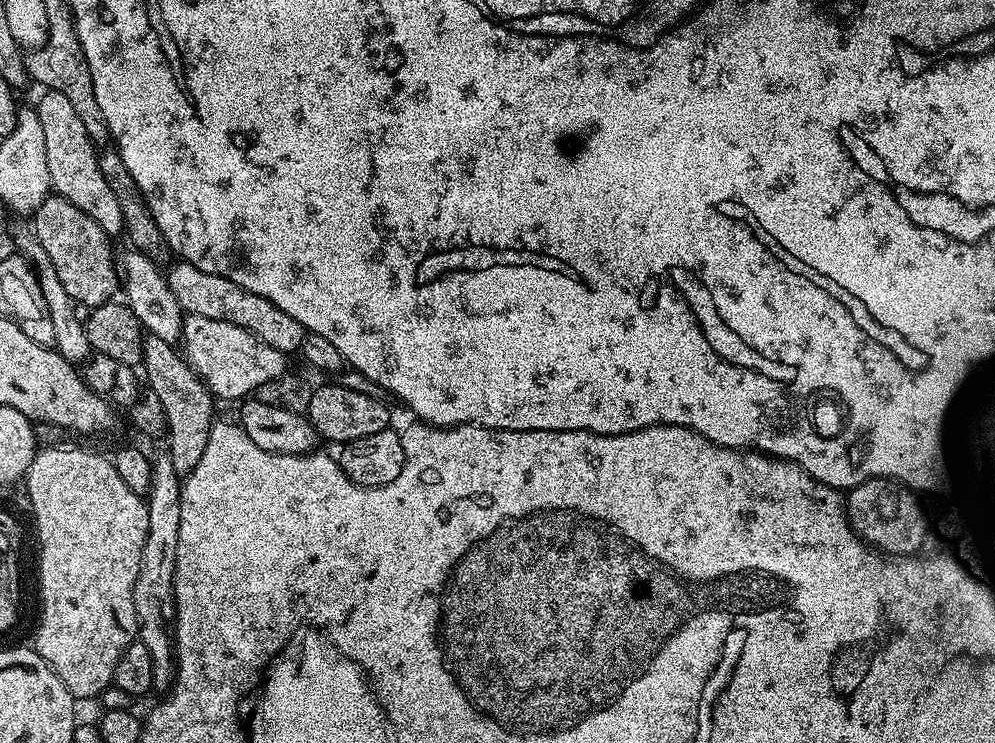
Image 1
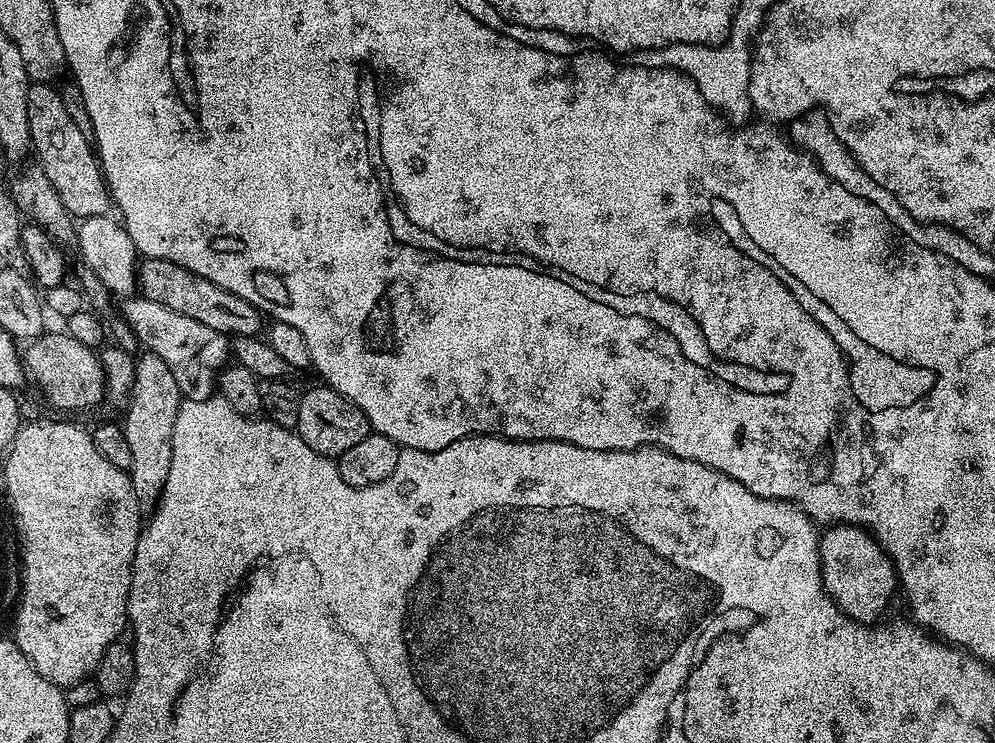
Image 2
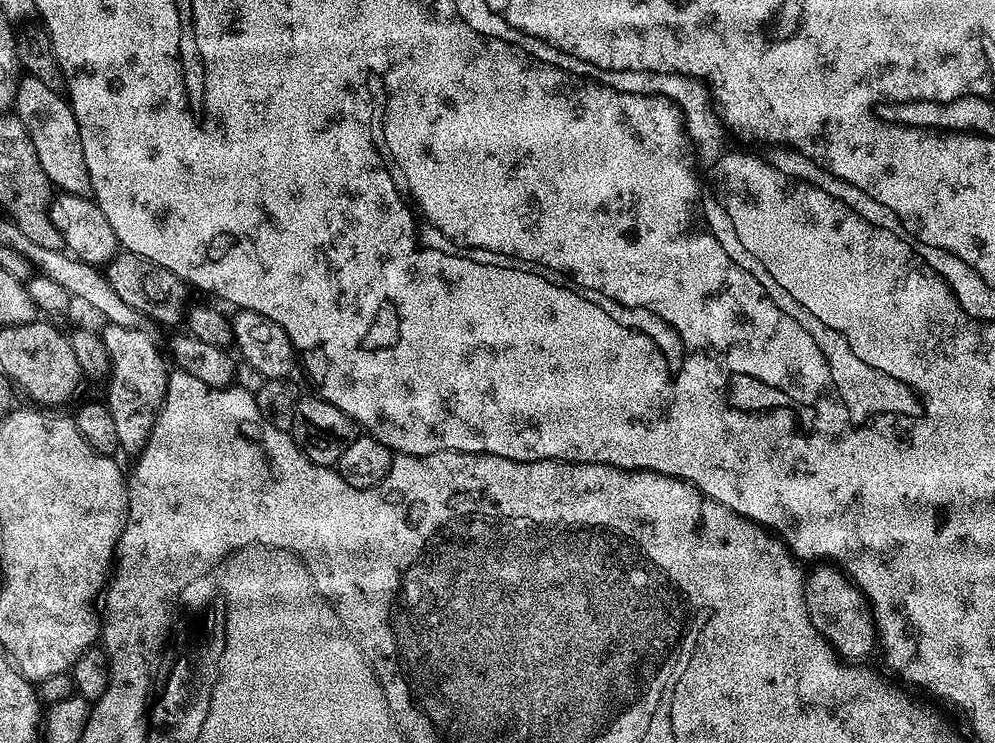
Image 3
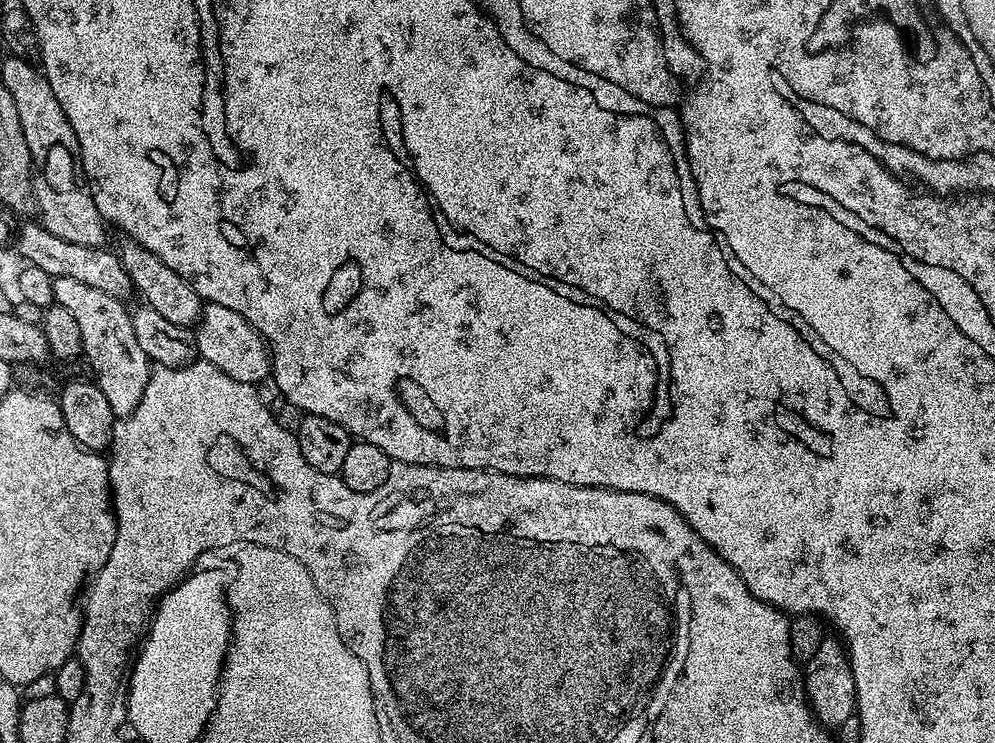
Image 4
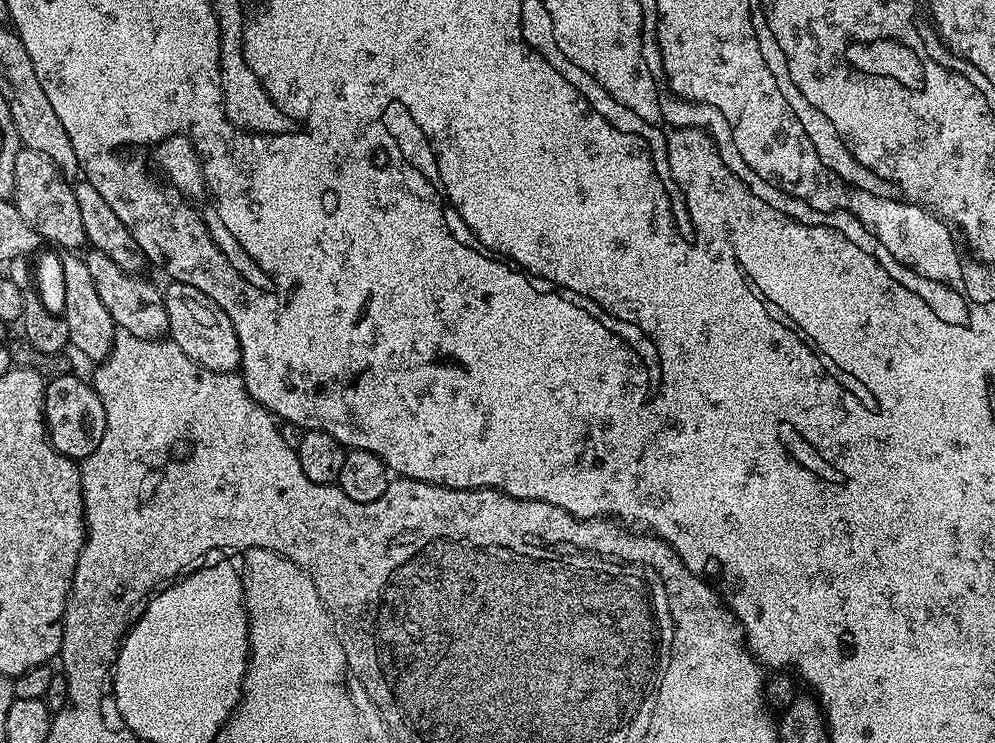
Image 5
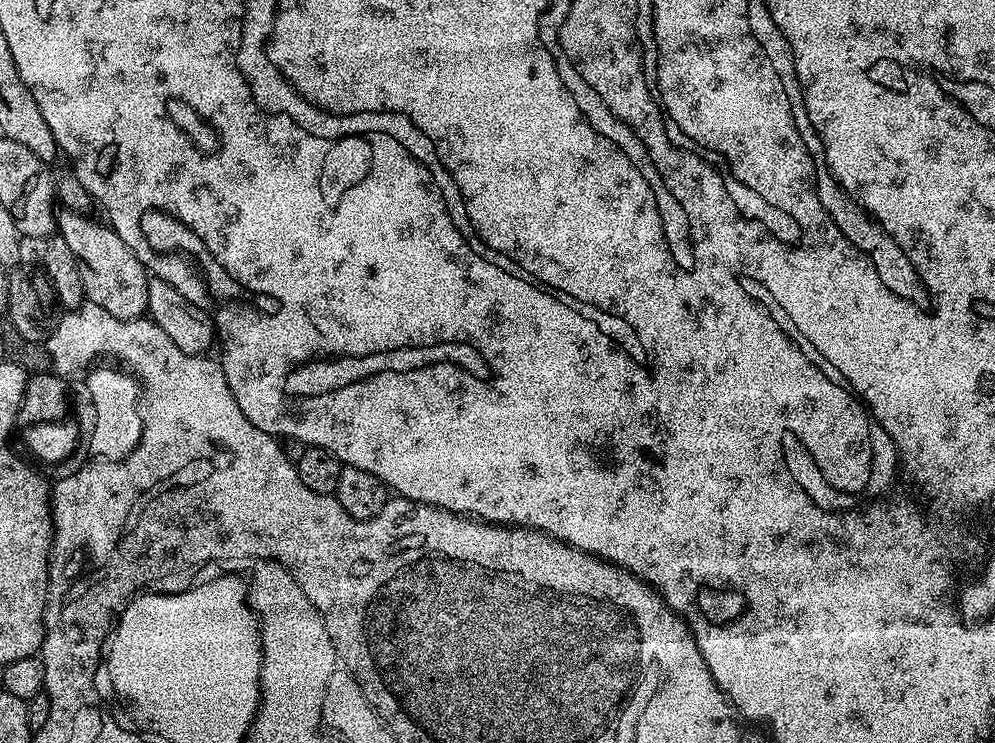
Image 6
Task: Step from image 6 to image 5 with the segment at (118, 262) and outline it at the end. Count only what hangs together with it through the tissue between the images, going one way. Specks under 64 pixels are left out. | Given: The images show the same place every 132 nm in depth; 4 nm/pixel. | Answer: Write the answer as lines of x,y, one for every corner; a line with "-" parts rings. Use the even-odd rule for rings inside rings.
95,250
89,253
84,256
84,261
90,270
90,278
94,278
98,298
102,298
102,306
110,310
110,318
116,324
117,329
134,334
134,338
161,339
167,333
168,319
158,288
156,292
154,285
147,284
143,280
145,278
143,275
122,270
122,266
118,266
111,258
106,258
106,254

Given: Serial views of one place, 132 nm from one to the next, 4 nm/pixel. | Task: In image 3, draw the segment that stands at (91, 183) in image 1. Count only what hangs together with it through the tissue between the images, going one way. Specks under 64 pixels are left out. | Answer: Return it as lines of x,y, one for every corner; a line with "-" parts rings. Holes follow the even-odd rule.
21,75
14,115
30,136
46,176
53,189
70,195
91,197
90,170
86,170
86,154
82,154
82,134
78,134
78,122
72,113
72,105
61,93
50,90
38,78

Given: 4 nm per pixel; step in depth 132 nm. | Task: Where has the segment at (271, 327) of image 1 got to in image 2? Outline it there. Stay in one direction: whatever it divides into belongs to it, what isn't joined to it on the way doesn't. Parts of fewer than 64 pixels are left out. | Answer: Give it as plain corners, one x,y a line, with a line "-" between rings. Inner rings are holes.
141,259
138,264
138,288
147,300
162,302
162,306
170,306
170,310
186,314
186,318
195,318
210,326
210,330
232,336
254,336
261,331
262,313
259,308
246,302
246,298
238,298
238,294
230,294
230,290
222,290
222,286
214,286
214,282
169,260

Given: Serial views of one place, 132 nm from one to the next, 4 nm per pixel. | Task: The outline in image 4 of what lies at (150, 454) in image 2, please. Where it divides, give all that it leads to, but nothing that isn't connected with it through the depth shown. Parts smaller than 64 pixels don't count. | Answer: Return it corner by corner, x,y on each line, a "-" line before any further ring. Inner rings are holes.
57,276
52,285
55,303
70,310
70,314
78,322
78,331
82,334
84,347
83,359
88,359
94,383
102,390
102,394
106,394
110,410
118,418
132,415
138,402
142,402
153,365
134,334
132,314
127,307
124,309
125,301
118,296
102,294
102,290
94,290
94,286
85,286
75,278

